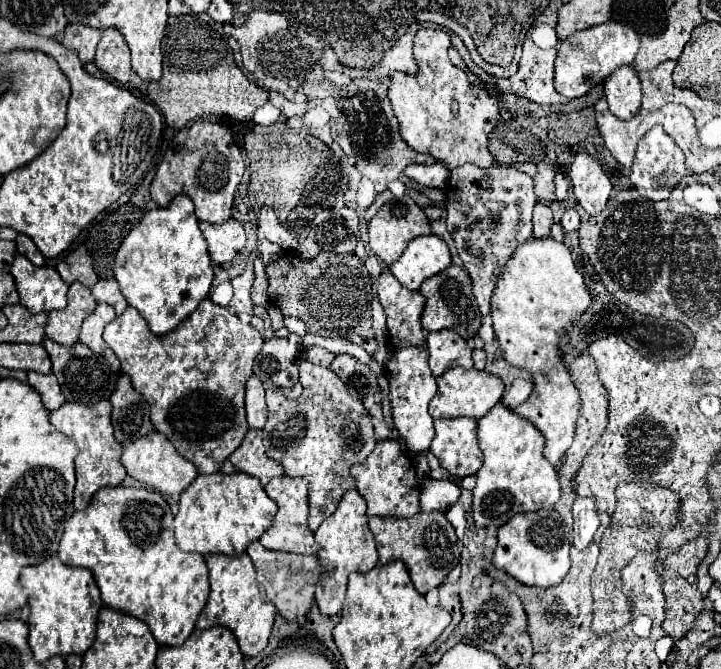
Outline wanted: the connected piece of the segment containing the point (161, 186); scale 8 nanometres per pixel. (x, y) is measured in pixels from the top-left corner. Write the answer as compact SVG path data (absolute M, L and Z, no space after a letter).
M202 118L178 130L172 143L152 180L152 200L158 206L168 206L174 196L186 194L196 206L198 220L224 224L232 216L232 198L244 174L244 160L234 144L230 128L222 122Z

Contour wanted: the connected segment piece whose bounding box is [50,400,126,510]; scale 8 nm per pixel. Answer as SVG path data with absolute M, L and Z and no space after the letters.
M100 400L98 404L76 404L76 402L66 402L62 404L56 412L50 412L50 422L52 426L62 432L66 438L70 438L78 446L78 456L76 456L76 490L74 490L74 508L84 510L96 490L104 486L118 486L126 478L126 470L120 462L122 446L114 438L112 422L110 422L110 402Z

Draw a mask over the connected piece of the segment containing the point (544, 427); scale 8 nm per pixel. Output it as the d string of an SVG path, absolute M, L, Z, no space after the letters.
M532 238L518 246L504 266L502 278L492 296L492 322L508 364L524 368L532 374L534 390L530 398L514 412L530 420L546 438L544 458L550 464L566 454L574 440L576 420L580 416L580 394L570 378L568 368L560 360L558 342L572 320L586 312L592 296L584 286L582 274L576 272L570 248L552 238Z

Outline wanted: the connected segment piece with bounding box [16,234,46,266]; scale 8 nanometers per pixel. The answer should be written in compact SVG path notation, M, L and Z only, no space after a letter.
M18 234L16 238L16 244L18 244L18 254L26 256L30 262L34 262L36 266L44 266L46 264L46 258L40 254L40 250L36 250L36 244L24 236L24 234Z

